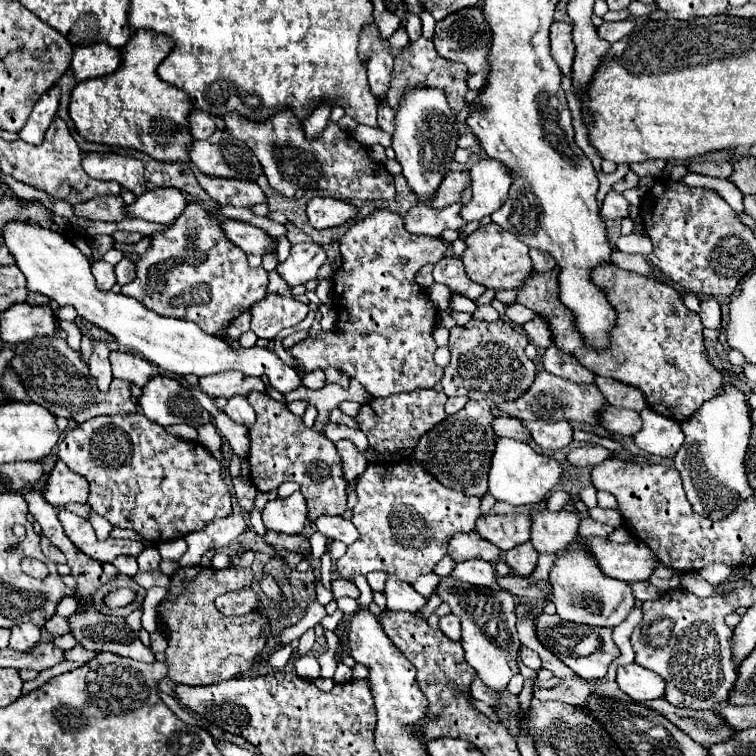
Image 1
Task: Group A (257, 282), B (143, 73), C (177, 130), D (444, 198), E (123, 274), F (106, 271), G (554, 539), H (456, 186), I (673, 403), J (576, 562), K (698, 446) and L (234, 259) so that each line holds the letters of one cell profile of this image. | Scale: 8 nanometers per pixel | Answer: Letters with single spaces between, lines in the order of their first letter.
A L
B C
D H
E
F
G
I
J
K

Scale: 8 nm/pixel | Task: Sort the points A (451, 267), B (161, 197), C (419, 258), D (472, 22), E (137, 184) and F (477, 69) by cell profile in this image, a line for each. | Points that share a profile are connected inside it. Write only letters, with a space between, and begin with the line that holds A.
A
B
C
D F
E

